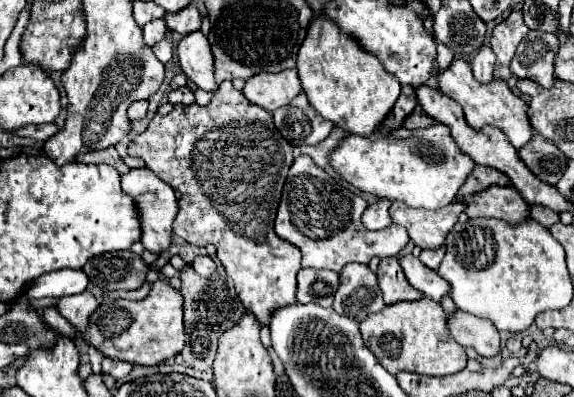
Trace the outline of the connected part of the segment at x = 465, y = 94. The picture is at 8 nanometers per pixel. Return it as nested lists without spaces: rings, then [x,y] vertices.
[[[455,59],[451,63],[451,67],[439,75],[439,89],[455,99],[463,111],[465,111],[465,119],[467,123],[473,127],[473,129],[483,129],[485,125],[491,125],[491,127],[497,127],[501,129],[507,139],[511,141],[513,147],[521,149],[525,143],[529,143],[529,139],[533,137],[533,127],[531,127],[531,121],[527,117],[527,109],[529,109],[529,103],[523,101],[521,97],[513,95],[513,91],[507,87],[505,81],[491,81],[487,85],[483,83],[477,83],[475,77],[471,75],[471,67],[467,61],[463,59]]]

